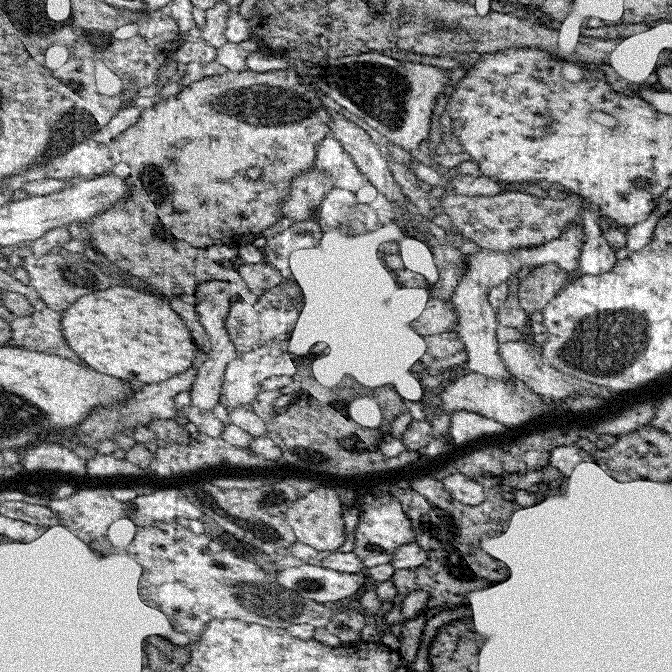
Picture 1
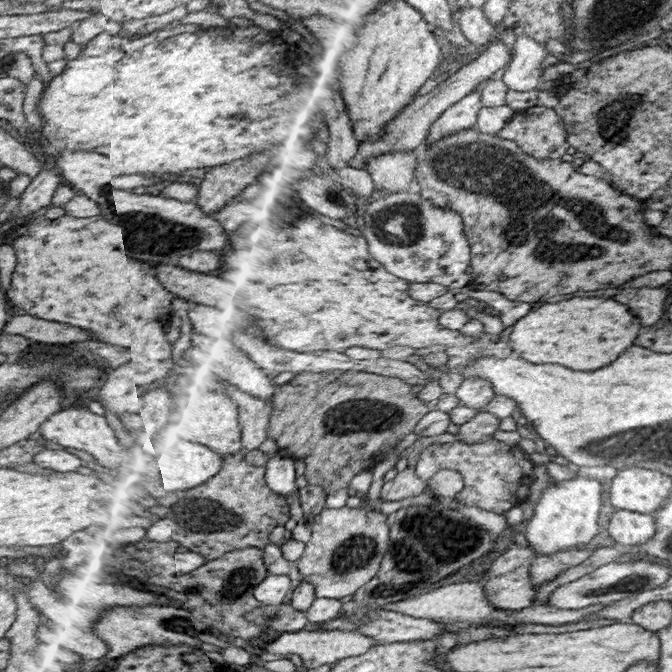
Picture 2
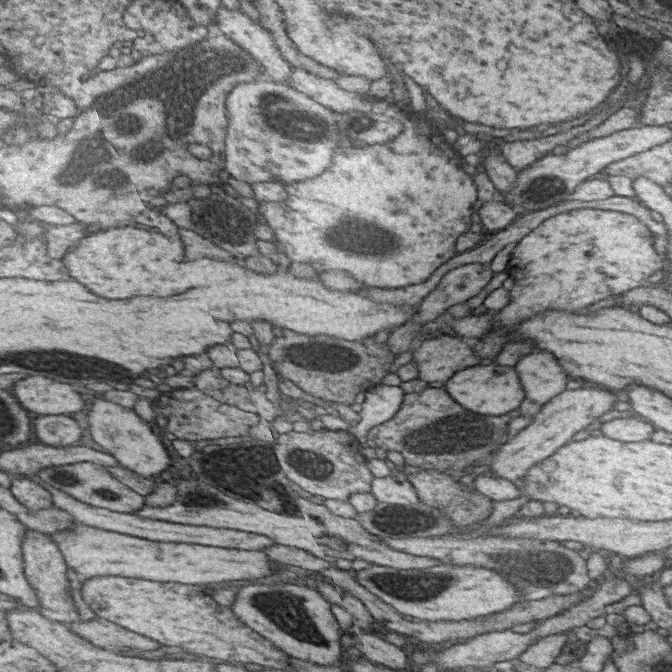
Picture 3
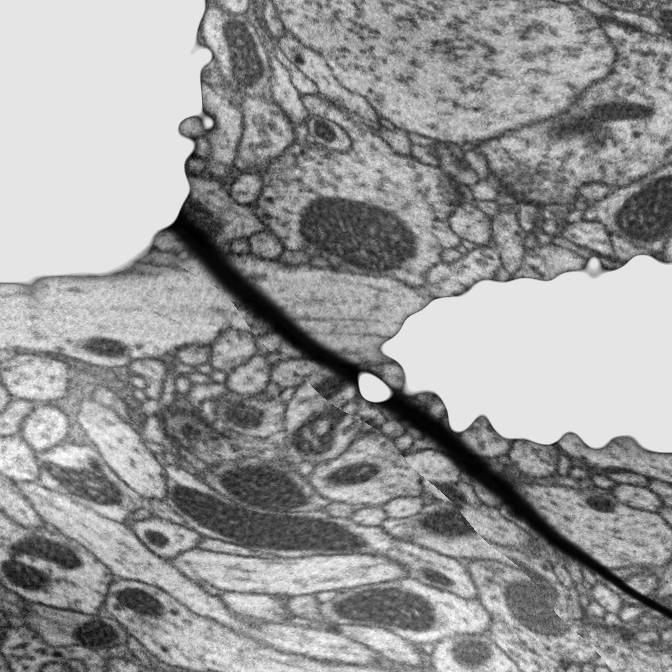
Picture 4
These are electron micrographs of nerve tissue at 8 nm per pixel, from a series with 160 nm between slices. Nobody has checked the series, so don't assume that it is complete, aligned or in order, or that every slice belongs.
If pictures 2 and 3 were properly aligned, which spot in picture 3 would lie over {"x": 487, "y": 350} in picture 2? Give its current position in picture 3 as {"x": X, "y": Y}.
{"x": 205, "y": 266}

